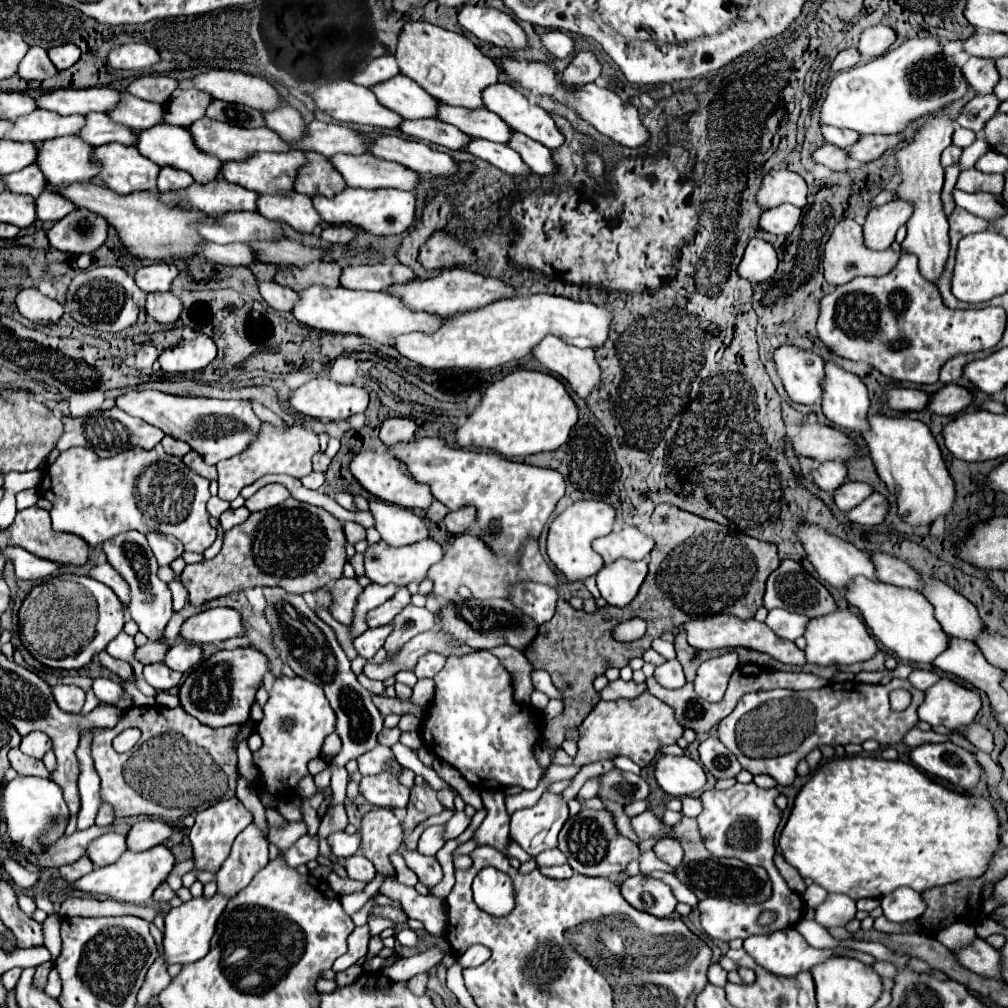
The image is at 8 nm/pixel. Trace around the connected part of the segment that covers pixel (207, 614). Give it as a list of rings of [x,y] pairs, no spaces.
[[[229,607],[207,609],[189,617],[181,627],[181,637],[193,643],[219,643],[225,639],[241,637],[245,633],[243,617]]]

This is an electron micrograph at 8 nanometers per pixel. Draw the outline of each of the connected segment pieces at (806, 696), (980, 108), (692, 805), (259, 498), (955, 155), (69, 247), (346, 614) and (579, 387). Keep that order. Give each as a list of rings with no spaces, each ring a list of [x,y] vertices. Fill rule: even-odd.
[[[893,679],[889,685],[857,685],[851,681],[829,683],[817,691],[757,691],[747,693],[735,711],[719,723],[717,737],[751,775],[763,773],[773,777],[779,785],[791,785],[797,777],[795,767],[799,759],[819,745],[861,745],[867,739],[875,739],[881,745],[899,743],[919,721],[917,705],[921,703],[921,697],[923,691],[913,689],[907,679]],[[891,689],[907,689],[911,693],[911,705],[905,711],[893,711],[889,707]],[[807,731],[809,735],[817,735],[817,739],[807,739]]]
[[[995,95],[973,97],[971,101],[967,101],[963,111],[959,113],[957,123],[965,129],[971,129],[971,131],[979,133],[985,127],[985,123],[995,115],[997,105],[999,105],[999,101],[997,101]]]
[[[685,795],[681,797],[681,803],[683,803],[683,809],[681,813],[687,815],[687,817],[697,817],[701,813],[701,801],[697,797],[691,797],[691,795]]]
[[[273,483],[273,485],[265,485],[261,487],[253,497],[249,497],[245,501],[245,507],[249,511],[263,511],[263,509],[269,509],[269,507],[275,507],[279,503],[283,503],[285,499],[289,499],[291,493],[287,491],[285,485],[279,485],[279,483]]]
[[[949,145],[949,147],[943,151],[943,155],[941,155],[941,165],[943,165],[943,167],[949,167],[949,165],[957,163],[959,157],[961,157],[961,147]]]
[[[73,209],[47,231],[47,239],[59,251],[81,255],[99,249],[107,241],[107,233],[109,223],[105,217],[89,209]]]
[[[341,577],[339,581],[335,581],[331,587],[329,587],[329,593],[331,593],[331,615],[343,623],[343,625],[351,625],[351,619],[353,619],[353,607],[355,607],[355,599],[357,595],[363,591],[363,587],[355,581],[355,579],[347,579],[347,577]]]
[[[547,335],[535,345],[533,357],[549,371],[561,375],[579,397],[587,397],[599,381],[601,369],[595,361],[593,349],[567,345],[555,335]]]

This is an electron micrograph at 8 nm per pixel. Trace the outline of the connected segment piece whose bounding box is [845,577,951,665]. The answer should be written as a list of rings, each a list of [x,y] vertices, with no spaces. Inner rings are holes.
[[[857,577],[855,583],[845,591],[845,599],[861,611],[871,633],[899,661],[913,665],[931,665],[933,659],[949,647],[951,639],[935,619],[935,607],[925,597],[921,597],[921,593],[913,593],[913,589],[897,589],[895,585]]]

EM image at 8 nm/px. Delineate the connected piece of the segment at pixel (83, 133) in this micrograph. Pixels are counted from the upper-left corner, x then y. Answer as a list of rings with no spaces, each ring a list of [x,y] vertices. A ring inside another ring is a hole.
[[[87,113],[85,125],[77,133],[87,145],[97,147],[105,143],[123,143],[123,145],[135,145],[135,131],[125,129],[123,125],[113,125],[105,113]]]

